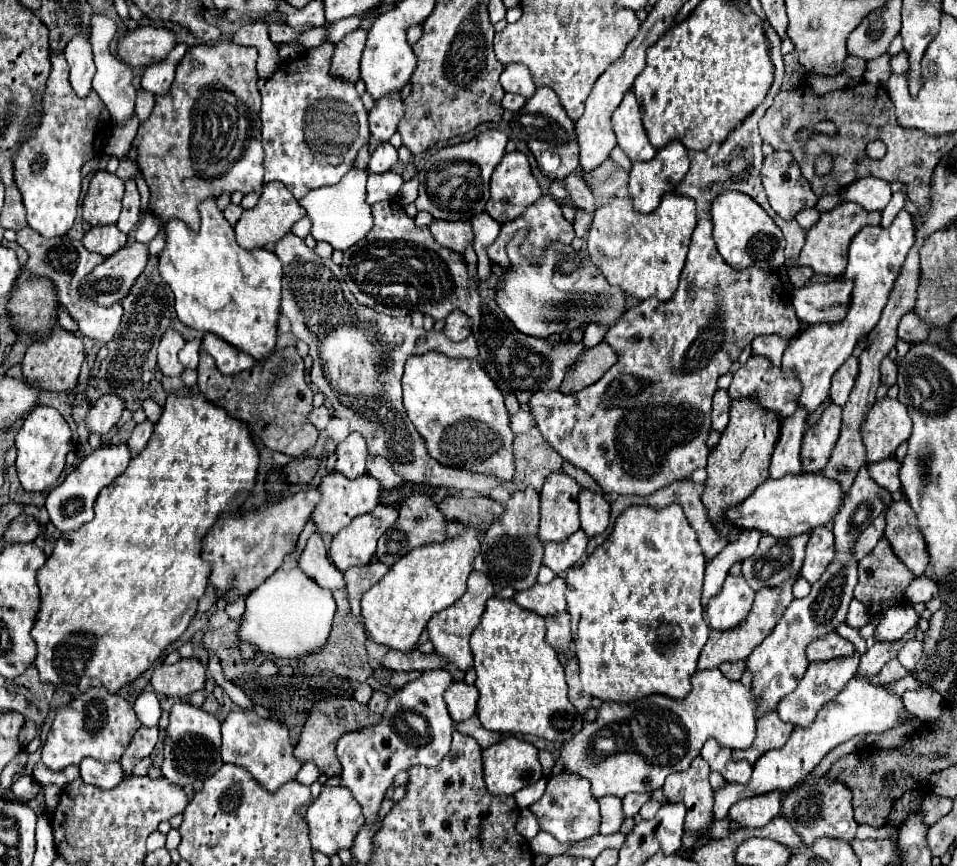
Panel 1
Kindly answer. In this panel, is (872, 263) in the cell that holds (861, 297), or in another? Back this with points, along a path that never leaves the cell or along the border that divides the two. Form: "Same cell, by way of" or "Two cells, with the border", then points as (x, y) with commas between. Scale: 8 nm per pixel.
Same cell, by way of (870, 280)

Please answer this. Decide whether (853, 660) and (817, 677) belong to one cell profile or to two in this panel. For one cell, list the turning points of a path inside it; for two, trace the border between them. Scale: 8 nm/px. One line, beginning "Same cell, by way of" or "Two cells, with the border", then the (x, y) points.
Same cell, by way of (835, 668)

